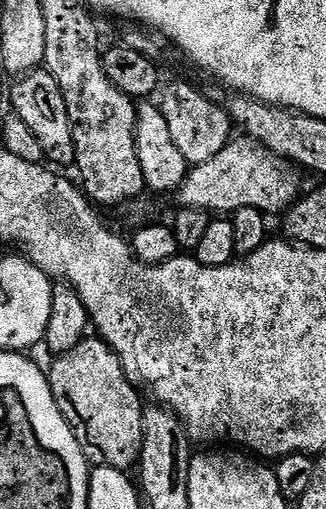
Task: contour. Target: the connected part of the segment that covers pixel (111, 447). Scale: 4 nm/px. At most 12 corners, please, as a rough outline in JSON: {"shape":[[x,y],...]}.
{"shape":[[99,336],[47,366],[89,466],[131,470],[137,386]]}

